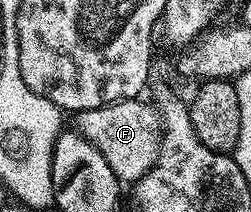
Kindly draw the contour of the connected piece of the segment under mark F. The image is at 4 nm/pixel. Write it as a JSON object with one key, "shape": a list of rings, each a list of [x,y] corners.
{"shape":[[[142,98],[126,99],[97,109],[81,111],[74,116],[74,126],[79,134],[89,141],[89,145],[96,147],[105,161],[109,161],[109,169],[113,169],[123,185],[134,185],[141,177],[145,177],[145,173],[153,169],[163,145],[161,116],[150,102],[143,102]]]}

